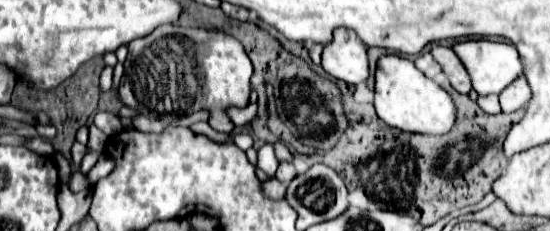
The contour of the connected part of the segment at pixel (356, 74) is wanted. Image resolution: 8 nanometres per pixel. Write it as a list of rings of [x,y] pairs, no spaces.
[[[336,29],[332,43],[324,47],[322,69],[348,83],[360,85],[368,79],[368,49],[360,37],[346,29]]]

